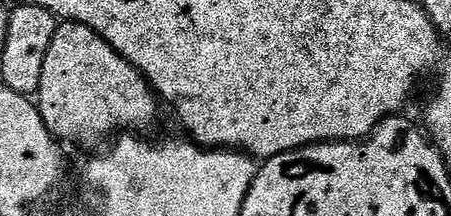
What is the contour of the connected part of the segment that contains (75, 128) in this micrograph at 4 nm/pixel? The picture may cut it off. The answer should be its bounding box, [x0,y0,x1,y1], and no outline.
[34,20,158,145]

